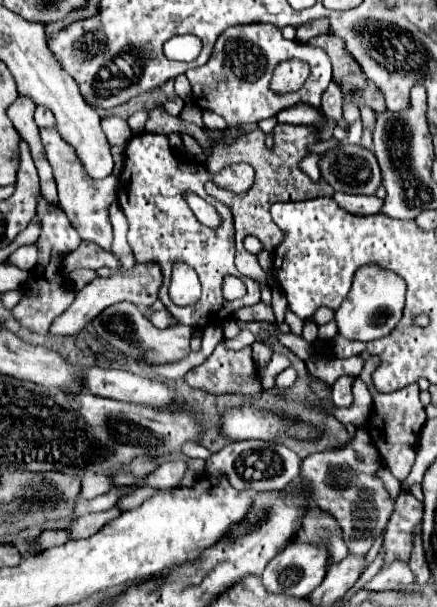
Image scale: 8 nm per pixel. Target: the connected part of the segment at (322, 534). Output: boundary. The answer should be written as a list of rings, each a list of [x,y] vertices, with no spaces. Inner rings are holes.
[[[312,505],[306,511],[306,515],[302,517],[302,521],[304,521],[302,529],[296,533],[298,541],[326,547],[330,563],[338,563],[348,555],[348,549],[342,541],[340,525],[332,515],[320,511],[316,505]],[[310,533],[314,533],[314,535],[310,535]]]

